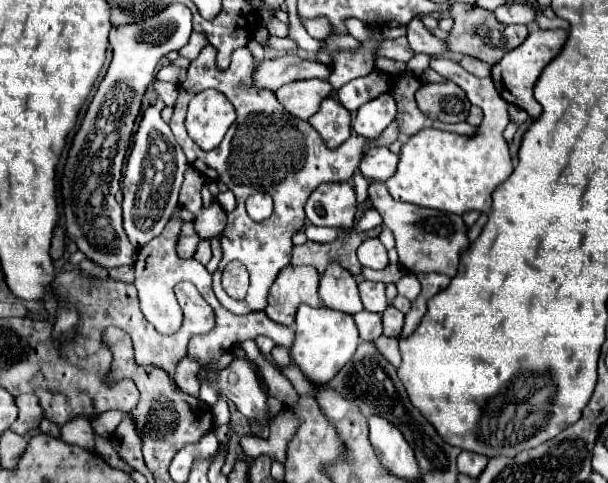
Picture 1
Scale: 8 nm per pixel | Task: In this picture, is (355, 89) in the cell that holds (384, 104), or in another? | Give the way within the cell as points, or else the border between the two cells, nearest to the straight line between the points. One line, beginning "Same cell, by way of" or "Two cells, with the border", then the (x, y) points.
Two cells, with the border (354, 114), (364, 104), (367, 104), (370, 100), (375, 100), (380, 94), (389, 92), (389, 89), (392, 88)

